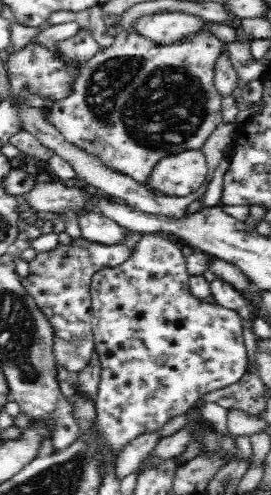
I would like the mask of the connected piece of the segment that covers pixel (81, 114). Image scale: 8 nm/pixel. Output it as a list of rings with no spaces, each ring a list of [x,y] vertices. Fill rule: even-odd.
[[[202,24],[194,33],[187,34],[184,38],[179,38],[176,42],[171,44],[155,44],[151,43],[148,38],[134,34],[134,32],[125,32],[119,30],[115,37],[114,44],[109,48],[104,48],[92,59],[85,62],[76,70],[76,75],[70,82],[70,88],[67,89],[66,96],[63,100],[56,101],[52,105],[48,105],[49,122],[58,129],[59,134],[62,135],[63,142],[70,143],[70,146],[78,147],[78,150],[86,152],[88,155],[94,155],[98,162],[107,170],[114,171],[114,174],[126,175],[139,186],[146,186],[152,184],[153,172],[156,166],[162,160],[169,158],[169,156],[180,155],[183,152],[191,150],[201,150],[206,142],[206,139],[219,124],[222,124],[222,99],[224,96],[218,92],[214,84],[215,64],[218,57],[223,54],[225,44],[217,38],[214,34],[213,26],[210,24]]]

